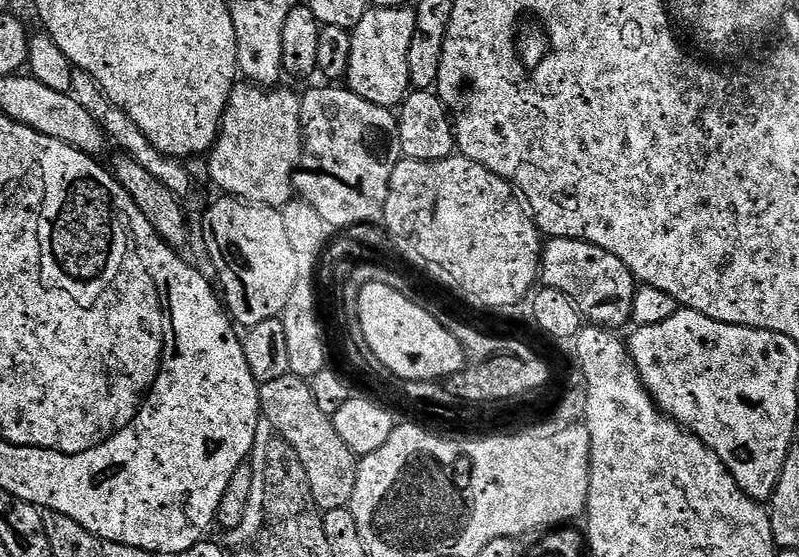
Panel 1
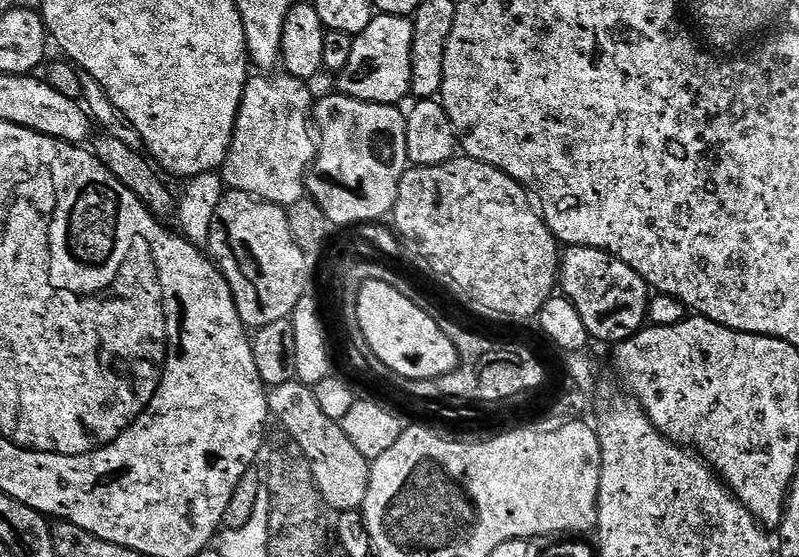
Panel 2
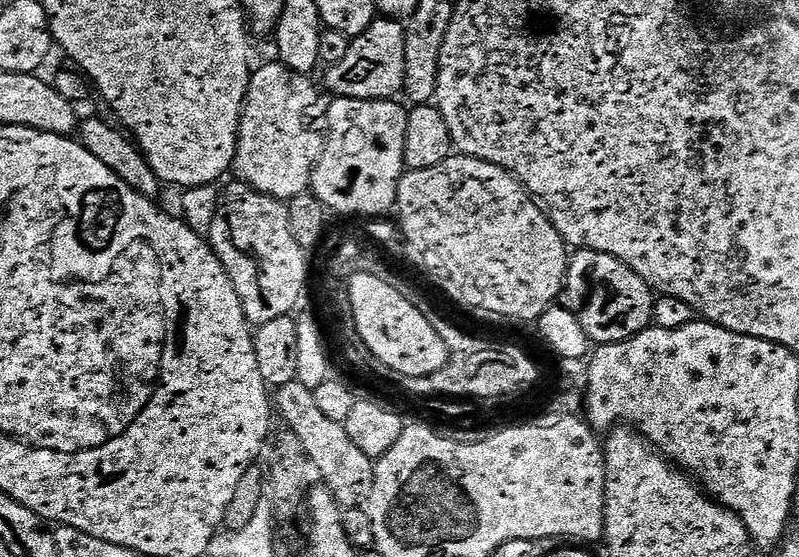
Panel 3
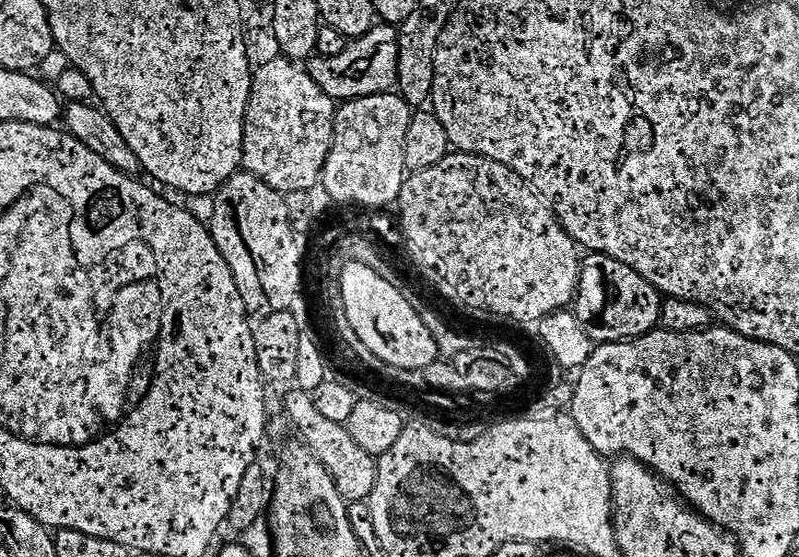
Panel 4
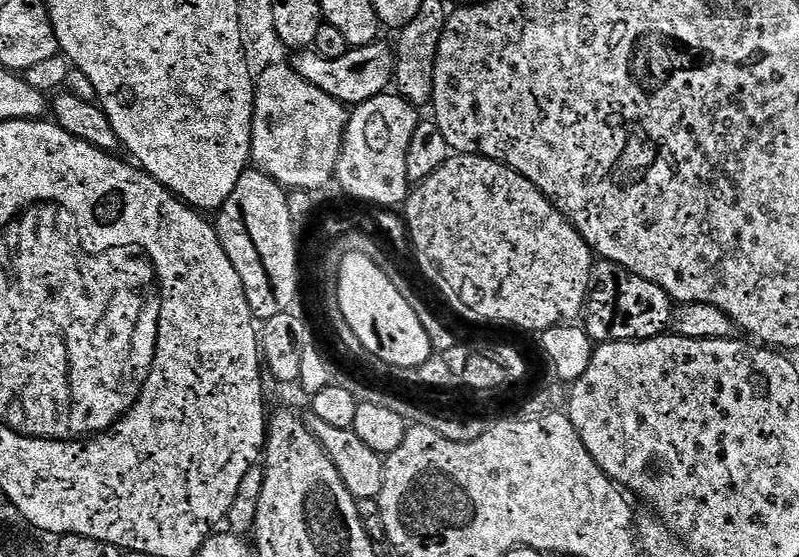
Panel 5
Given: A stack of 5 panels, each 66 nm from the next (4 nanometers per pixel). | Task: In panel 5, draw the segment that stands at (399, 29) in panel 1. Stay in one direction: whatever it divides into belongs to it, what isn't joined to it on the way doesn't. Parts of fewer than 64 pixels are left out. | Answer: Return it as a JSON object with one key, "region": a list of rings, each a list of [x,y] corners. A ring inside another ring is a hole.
{"region":[[[384,42],[349,48],[346,54],[342,54],[342,58],[322,58],[322,54],[314,50],[300,50],[293,56],[296,57],[290,60],[290,67],[299,76],[306,78],[310,86],[318,86],[318,90],[330,94],[330,98],[339,100],[345,106],[357,106],[387,93],[393,83],[393,69],[397,61],[393,49],[389,45],[387,48]]]}

